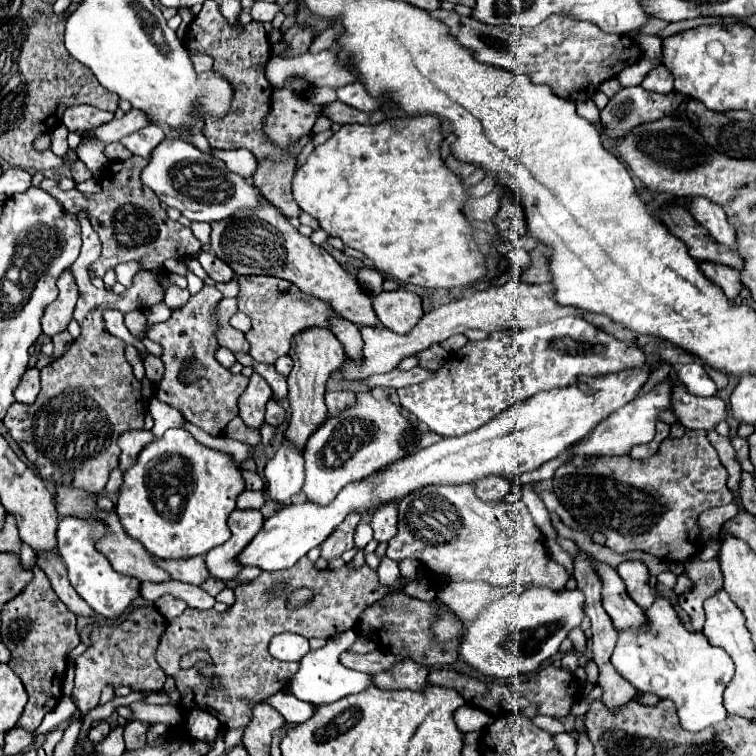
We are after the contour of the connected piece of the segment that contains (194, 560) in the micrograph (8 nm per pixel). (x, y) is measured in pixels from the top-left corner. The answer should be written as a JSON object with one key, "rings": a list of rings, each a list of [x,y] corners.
{"rings":[[[192,556],[192,558],[178,558],[178,560],[162,560],[154,558],[156,566],[166,570],[172,580],[186,582],[186,584],[202,584],[208,580],[208,568],[204,564],[202,556]]]}

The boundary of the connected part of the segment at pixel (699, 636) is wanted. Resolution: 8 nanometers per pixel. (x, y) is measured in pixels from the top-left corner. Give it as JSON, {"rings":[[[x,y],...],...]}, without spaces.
{"rings":[[[658,596],[656,606],[646,610],[648,628],[632,634],[620,632],[612,664],[638,692],[650,692],[658,698],[676,702],[680,724],[686,730],[698,732],[726,718],[722,694],[734,676],[734,662],[724,650],[706,642],[702,632],[688,632],[676,616],[672,604]]]}

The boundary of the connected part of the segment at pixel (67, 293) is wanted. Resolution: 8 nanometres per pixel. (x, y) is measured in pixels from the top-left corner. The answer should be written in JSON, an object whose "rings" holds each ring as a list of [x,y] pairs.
{"rings":[[[66,270],[60,280],[58,280],[58,298],[44,310],[44,318],[42,318],[42,332],[46,336],[54,336],[58,332],[64,332],[68,322],[72,320],[72,312],[76,306],[76,282],[72,278],[72,272]]]}

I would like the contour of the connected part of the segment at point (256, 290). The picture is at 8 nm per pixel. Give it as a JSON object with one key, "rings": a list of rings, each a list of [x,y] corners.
{"rings":[[[236,276],[236,280],[240,282],[238,310],[252,320],[252,330],[246,334],[246,340],[250,344],[250,356],[256,362],[274,364],[280,356],[288,354],[290,340],[296,332],[310,326],[326,328],[328,318],[334,316],[334,310],[326,302],[300,292],[292,282],[274,276]]]}

